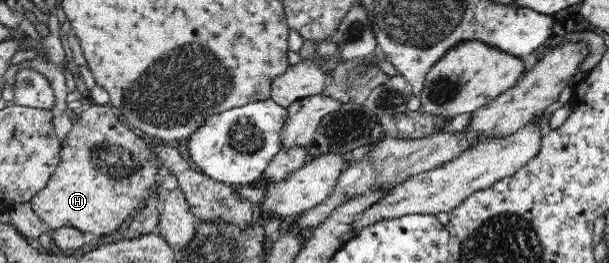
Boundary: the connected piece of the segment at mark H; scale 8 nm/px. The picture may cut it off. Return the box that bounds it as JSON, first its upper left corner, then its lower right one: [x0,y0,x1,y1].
[30,104,165,235]

